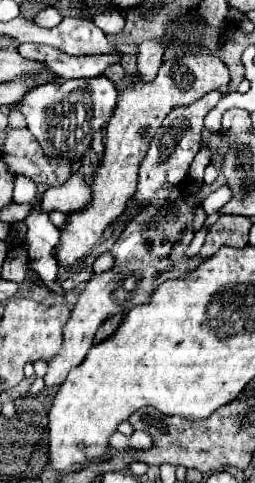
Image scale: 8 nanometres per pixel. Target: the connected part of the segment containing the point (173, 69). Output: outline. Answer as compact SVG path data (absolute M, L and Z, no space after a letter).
M215 55L191 57L187 65L165 63L159 69L159 75L151 83L139 83L139 79L119 95L117 107L105 127L105 153L101 165L95 167L91 179L91 203L85 209L73 211L67 215L65 225L59 227L61 237L53 249L53 257L59 267L73 267L79 263L87 251L99 241L107 225L111 225L121 213L127 199L135 193L139 165L147 153L147 147L161 127L163 119L181 105L191 105L201 99L205 93L219 89L229 83L229 69Z

